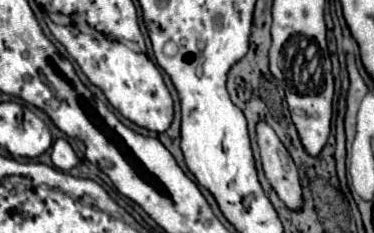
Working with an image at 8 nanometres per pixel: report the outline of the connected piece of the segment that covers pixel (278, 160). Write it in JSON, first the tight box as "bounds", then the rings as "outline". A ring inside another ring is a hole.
{"bounds":[257,122,301,210],"outline":[[[257,122],[257,144],[259,144],[259,154],[261,154],[261,164],[265,170],[267,180],[271,182],[273,190],[279,194],[279,198],[291,208],[299,210],[301,208],[301,184],[299,184],[299,174],[297,168],[273,132],[273,128],[267,122]]]}

